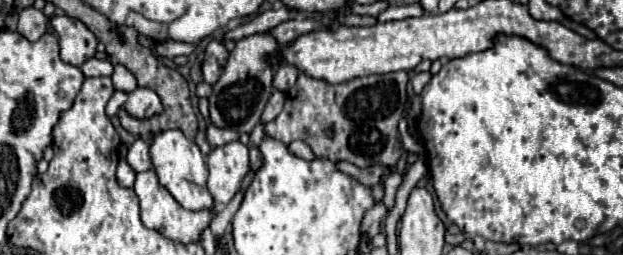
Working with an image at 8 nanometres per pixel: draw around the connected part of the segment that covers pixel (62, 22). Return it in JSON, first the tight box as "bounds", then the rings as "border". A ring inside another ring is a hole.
{"bounds":[51,16,97,66],"border":[[[53,16],[51,26],[59,36],[59,56],[71,66],[81,66],[85,60],[95,56],[97,38],[95,34],[77,18]]]}

